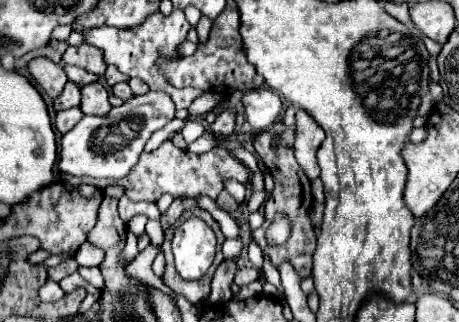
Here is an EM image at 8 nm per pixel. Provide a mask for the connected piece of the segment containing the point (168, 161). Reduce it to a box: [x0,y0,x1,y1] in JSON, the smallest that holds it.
[116,140,248,202]

